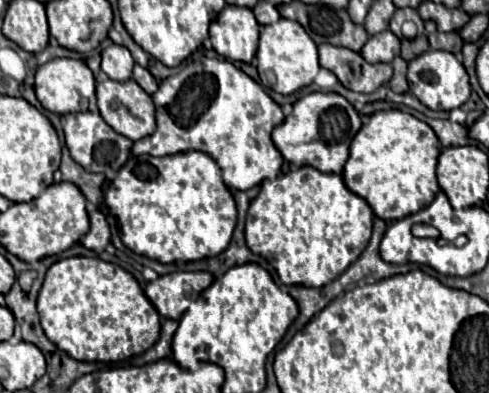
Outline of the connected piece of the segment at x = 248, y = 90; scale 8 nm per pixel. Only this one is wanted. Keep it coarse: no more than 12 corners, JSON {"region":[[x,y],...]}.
{"region":[[203,58],[153,94],[133,154],[209,154],[231,190],[281,170],[281,108]]}

